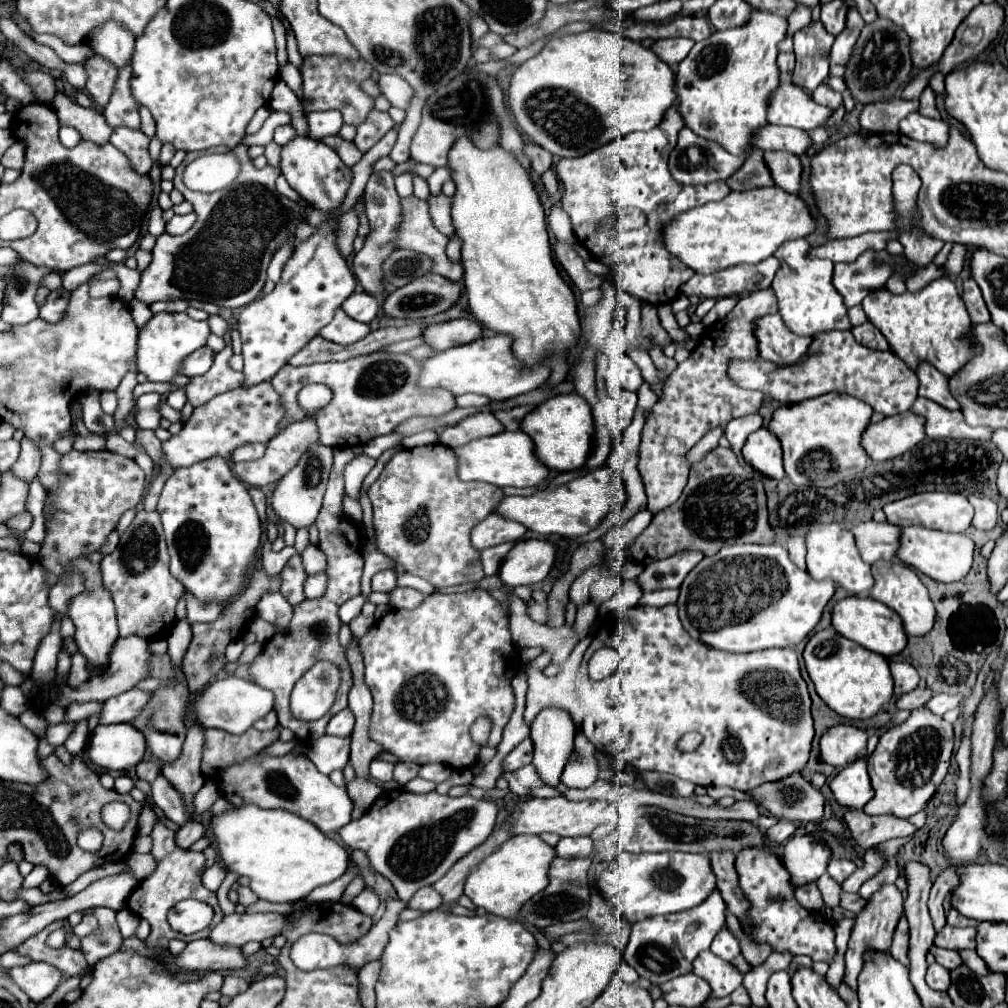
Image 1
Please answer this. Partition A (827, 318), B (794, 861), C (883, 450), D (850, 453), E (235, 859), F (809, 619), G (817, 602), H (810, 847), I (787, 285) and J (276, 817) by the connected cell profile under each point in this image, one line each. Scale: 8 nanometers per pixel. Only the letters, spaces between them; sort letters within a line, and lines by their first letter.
A I
B H
C
D
E J
F G

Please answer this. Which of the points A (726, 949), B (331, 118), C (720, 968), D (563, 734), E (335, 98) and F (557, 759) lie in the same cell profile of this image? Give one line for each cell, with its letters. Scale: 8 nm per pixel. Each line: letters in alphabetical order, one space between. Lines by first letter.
A
B
C
D F
E

